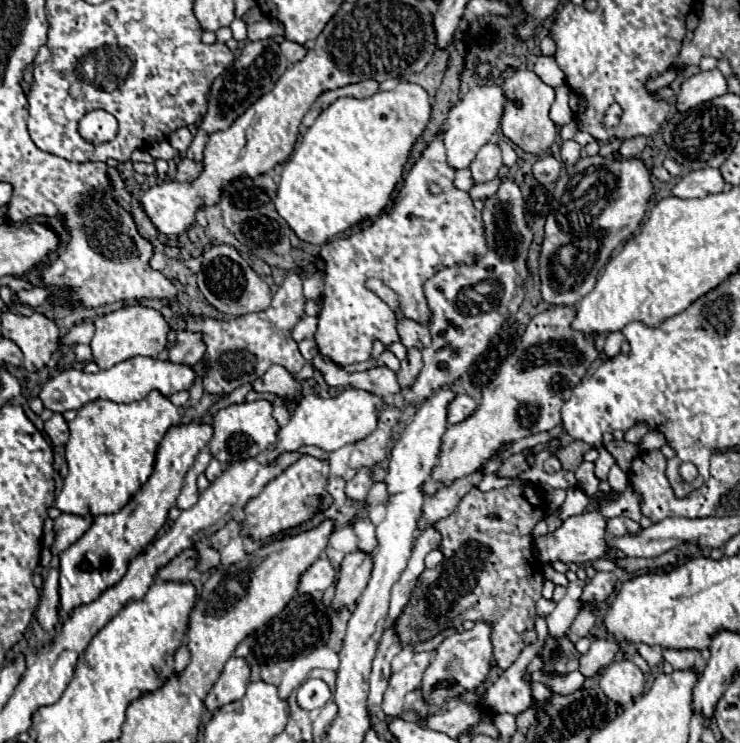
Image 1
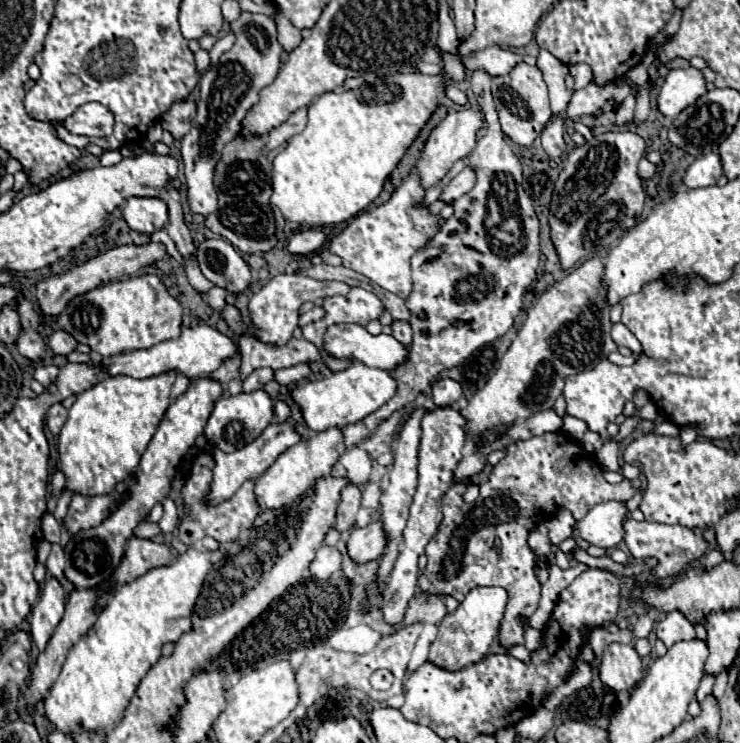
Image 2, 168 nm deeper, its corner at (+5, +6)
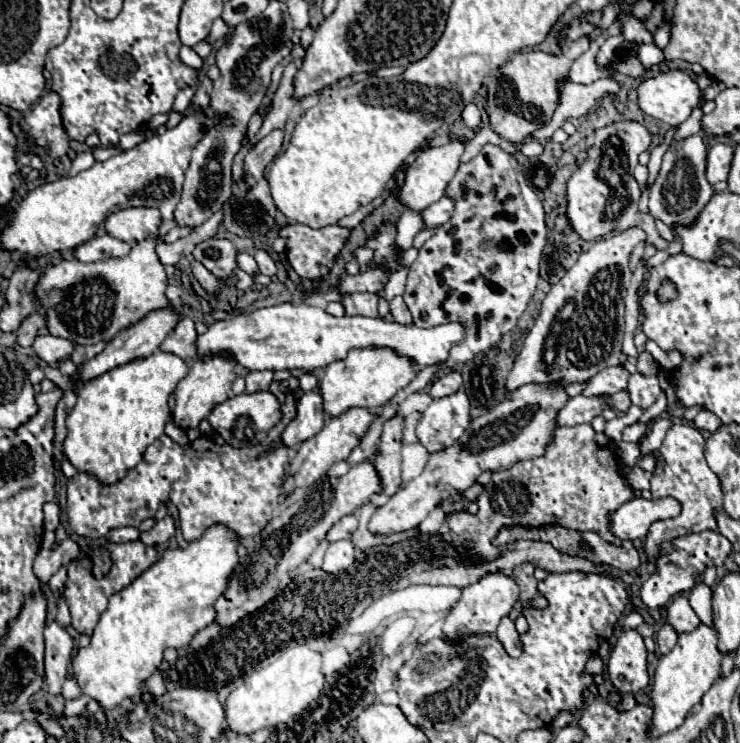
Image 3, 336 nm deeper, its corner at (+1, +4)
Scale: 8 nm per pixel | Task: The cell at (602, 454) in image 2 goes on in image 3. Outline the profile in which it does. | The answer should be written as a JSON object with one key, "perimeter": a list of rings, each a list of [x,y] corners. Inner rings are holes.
{"perimeter":[[[635,423],[631,427],[625,427],[623,429],[623,441],[639,441],[641,435],[645,431],[645,425],[643,423]]]}

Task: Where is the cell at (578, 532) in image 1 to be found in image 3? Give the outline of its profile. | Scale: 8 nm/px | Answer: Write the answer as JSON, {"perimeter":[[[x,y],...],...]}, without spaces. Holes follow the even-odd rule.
{"perimeter":[[[637,497],[623,503],[609,515],[609,529],[621,541],[625,539],[635,541],[647,535],[649,523],[653,523],[653,519],[673,517],[677,515],[677,511],[679,507],[677,503],[673,503],[673,499],[653,501],[653,499]]]}

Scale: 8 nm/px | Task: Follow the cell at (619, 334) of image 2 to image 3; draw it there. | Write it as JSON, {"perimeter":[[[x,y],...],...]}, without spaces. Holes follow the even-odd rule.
{"perimeter":[[[647,341],[647,351],[653,355],[653,359],[657,359],[657,363],[661,365],[663,371],[671,371],[673,367],[677,367],[681,363],[681,353],[677,353],[677,351],[665,353],[663,349],[659,349],[659,345],[655,341]]]}

